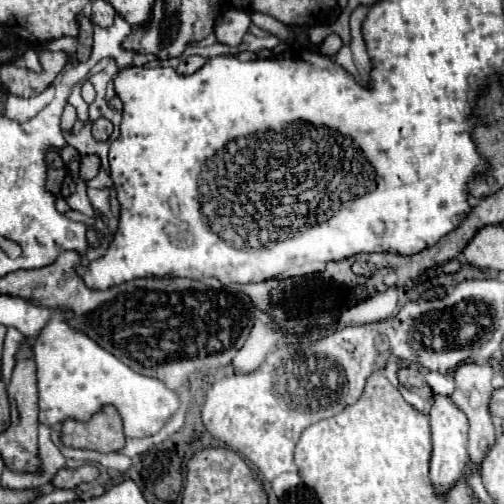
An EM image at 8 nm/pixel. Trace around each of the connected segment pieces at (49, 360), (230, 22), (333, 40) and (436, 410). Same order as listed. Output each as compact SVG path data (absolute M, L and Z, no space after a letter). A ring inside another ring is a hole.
M55 308L49 322L33 342L37 360L39 420L53 426L67 418L89 422L107 404L115 406L123 418L127 438L143 438L157 434L179 408L179 396L159 380L141 376L125 366L117 356L101 348L85 332L75 330L69 320L73 312Z
M225 8L225 12L221 14L221 18L215 24L215 36L219 42L229 44L229 46L237 46L241 42L241 38L245 36L245 32L249 30L251 18L245 10L239 8Z
M329 34L321 44L319 44L319 50L325 54L325 56L335 56L341 48L341 38L337 34Z
M435 396L433 408L431 408L431 442L433 452L429 460L429 478L435 486L437 496L445 496L465 474L465 466L469 462L467 456L467 420L465 414L447 398L447 396Z

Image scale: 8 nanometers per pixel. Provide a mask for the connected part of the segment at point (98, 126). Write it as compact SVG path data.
M99 118L99 120L95 120L93 122L93 138L95 140L109 140L109 136L111 136L111 132L113 132L113 124L107 120L107 118Z

